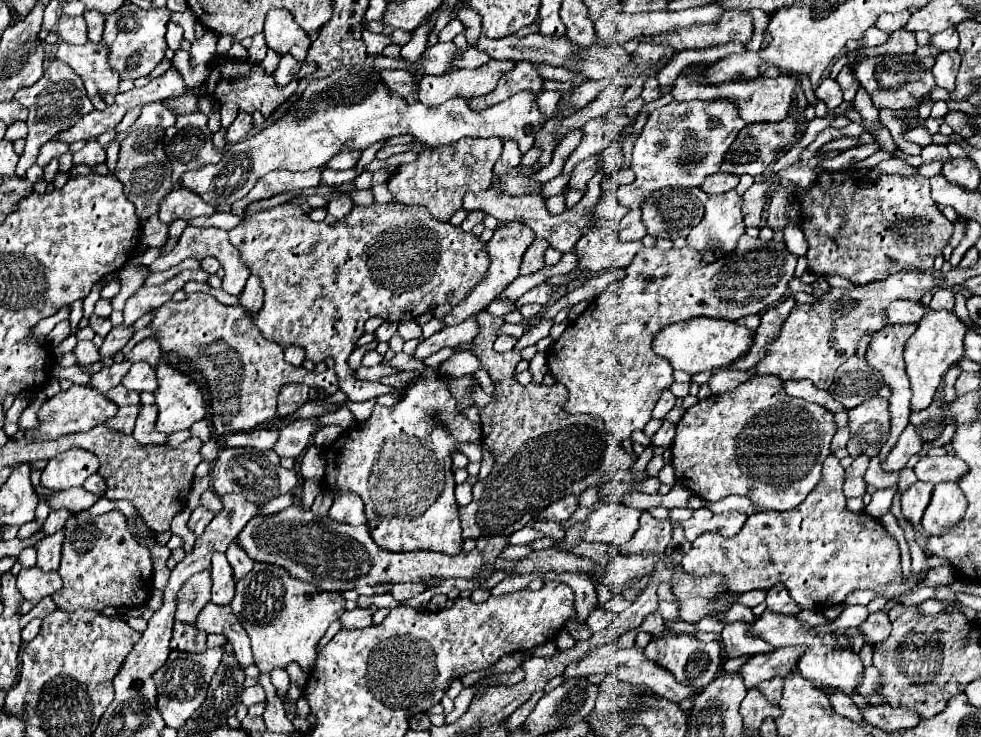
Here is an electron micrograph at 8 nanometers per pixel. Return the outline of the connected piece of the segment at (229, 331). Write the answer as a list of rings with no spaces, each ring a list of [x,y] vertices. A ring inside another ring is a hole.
[[[201,292],[189,294],[187,300],[183,300],[183,302],[169,300],[167,304],[163,304],[161,308],[155,310],[155,320],[151,322],[151,328],[157,330],[155,340],[159,342],[159,346],[165,354],[175,352],[179,356],[189,358],[189,364],[195,366],[197,370],[201,370],[203,376],[207,378],[205,386],[207,386],[207,392],[211,398],[211,422],[213,422],[217,436],[231,434],[231,432],[247,432],[247,430],[253,430],[257,424],[271,420],[277,414],[277,396],[285,384],[291,384],[291,382],[307,384],[315,390],[317,388],[323,390],[325,396],[331,396],[339,390],[339,380],[337,380],[337,374],[333,368],[319,374],[319,372],[309,372],[303,366],[295,368],[295,366],[287,364],[283,360],[281,346],[273,346],[273,342],[265,342],[265,338],[261,338],[261,332],[257,330],[255,322],[249,316],[245,316],[241,306],[225,306],[209,294],[201,294]]]

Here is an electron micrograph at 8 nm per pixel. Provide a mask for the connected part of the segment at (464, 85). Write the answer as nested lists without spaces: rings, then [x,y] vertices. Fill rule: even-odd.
[[[491,60],[475,70],[453,70],[453,74],[429,76],[419,82],[419,102],[427,108],[445,104],[449,98],[485,96],[495,90],[499,78],[513,68],[511,60]]]

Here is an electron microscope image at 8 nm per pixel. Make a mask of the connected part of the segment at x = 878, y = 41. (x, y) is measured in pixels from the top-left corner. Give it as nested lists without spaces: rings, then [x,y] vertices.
[[[869,28],[867,30],[867,34],[865,34],[865,42],[849,42],[849,46],[847,46],[847,50],[849,52],[855,52],[855,50],[859,50],[859,48],[871,48],[871,46],[881,46],[883,42],[887,42],[889,40],[889,36],[891,34],[887,34],[887,32],[883,32],[883,30],[879,30],[879,28]]]

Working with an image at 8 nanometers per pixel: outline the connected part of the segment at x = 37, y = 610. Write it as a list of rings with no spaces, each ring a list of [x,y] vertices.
[[[43,598],[43,600],[27,614],[27,620],[21,620],[21,628],[25,628],[33,618],[45,618],[45,616],[51,614],[53,610],[57,610],[57,608],[53,606],[53,600],[51,600],[51,598]]]

